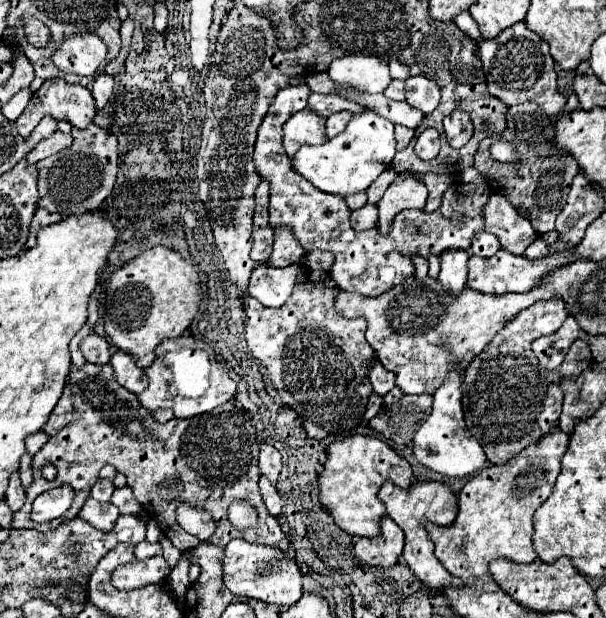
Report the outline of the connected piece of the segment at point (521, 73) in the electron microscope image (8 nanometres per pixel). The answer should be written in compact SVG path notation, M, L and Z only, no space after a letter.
M523 22L503 30L499 38L481 40L479 56L483 62L483 72L487 78L489 92L495 98L505 102L507 106L521 102L537 102L547 116L557 116L563 112L567 98L557 90L555 68L553 68L555 62L549 54L549 46Z

